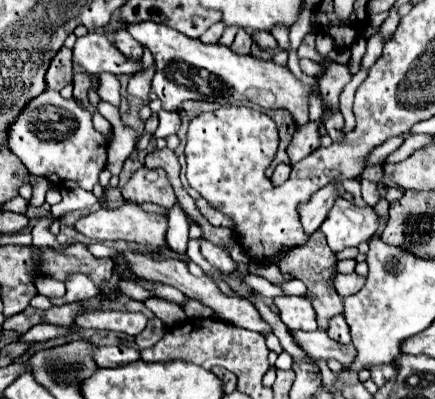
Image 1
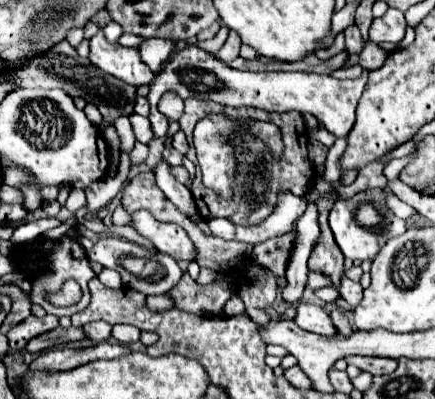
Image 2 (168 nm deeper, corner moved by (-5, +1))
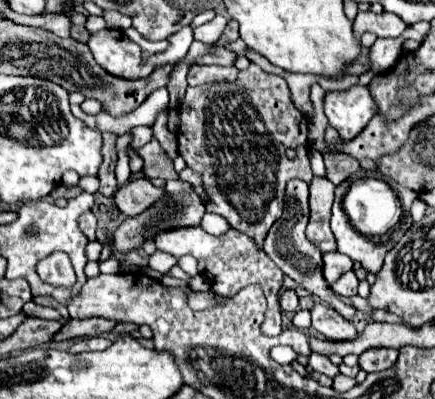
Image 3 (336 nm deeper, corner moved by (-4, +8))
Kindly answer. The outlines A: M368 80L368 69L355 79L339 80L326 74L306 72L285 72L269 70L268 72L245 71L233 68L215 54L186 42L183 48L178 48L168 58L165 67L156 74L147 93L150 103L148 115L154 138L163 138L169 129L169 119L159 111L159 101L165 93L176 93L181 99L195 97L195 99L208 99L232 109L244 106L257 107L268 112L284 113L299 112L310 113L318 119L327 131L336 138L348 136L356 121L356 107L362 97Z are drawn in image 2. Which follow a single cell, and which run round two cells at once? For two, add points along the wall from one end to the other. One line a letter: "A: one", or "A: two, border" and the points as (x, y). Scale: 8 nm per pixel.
A: one

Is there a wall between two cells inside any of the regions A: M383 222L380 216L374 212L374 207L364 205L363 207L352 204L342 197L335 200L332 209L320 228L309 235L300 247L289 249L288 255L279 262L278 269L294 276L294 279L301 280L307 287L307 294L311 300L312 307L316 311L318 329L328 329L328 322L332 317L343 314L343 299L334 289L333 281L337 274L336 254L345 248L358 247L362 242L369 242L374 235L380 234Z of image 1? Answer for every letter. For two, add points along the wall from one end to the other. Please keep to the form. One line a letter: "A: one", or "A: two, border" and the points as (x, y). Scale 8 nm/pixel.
A: two, border (318, 229), (325, 235), (327, 246), (335, 254)

